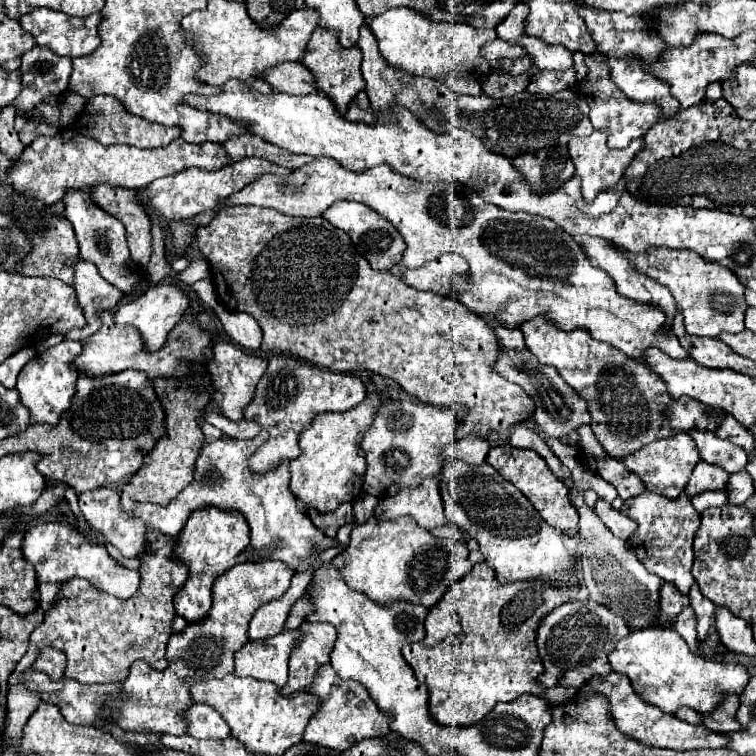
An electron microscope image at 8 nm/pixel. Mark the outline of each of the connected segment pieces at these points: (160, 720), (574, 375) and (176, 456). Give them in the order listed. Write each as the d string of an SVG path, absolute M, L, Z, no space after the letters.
M274 559L260 561L260 563L238 563L230 571L220 575L212 585L212 607L210 607L208 615L198 623L186 625L184 631L174 633L168 639L168 653L166 653L168 667L164 671L152 671L152 667L148 667L144 661L136 661L130 669L128 679L124 681L124 691L122 691L120 699L112 699L106 705L106 709L102 711L104 717L110 721L116 721L124 731L184 735L188 731L184 711L194 705L190 693L186 693L188 687L192 683L204 681L204 679L222 679L224 675L234 671L234 653L248 643L248 625L250 625L250 619L254 617L256 609L270 603L272 599L280 599L286 593L286 589L290 587L292 575L294 575L294 571L286 563L274 561Z
M538 315L524 321L520 331L524 333L526 347L538 357L538 361L554 365L560 377L588 401L592 431L604 451L614 459L680 431L716 431L722 417L726 417L724 409L710 409L690 397L672 399L666 391L666 383L650 371L646 363L628 357L608 343L596 341L588 329L562 331L548 317Z
M154 379L152 387L164 407L166 435L154 445L154 449L146 455L144 465L124 485L120 499L124 513L130 513L140 501L168 505L186 485L192 483L194 463L200 455L200 447L204 445L204 433L198 425L198 417L206 409L210 395L194 391L182 379Z

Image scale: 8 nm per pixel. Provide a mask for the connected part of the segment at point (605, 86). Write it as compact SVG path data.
M586 55L584 59L588 73L586 77L576 85L578 93L576 97L586 101L590 105L590 121L594 125L594 129L602 129L608 133L608 145L610 149L624 149L626 145L630 145L632 139L642 137L652 125L656 125L662 117L662 109L658 109L658 105L654 103L632 103L628 97L624 97L624 93L610 81L610 67L604 61L604 55Z

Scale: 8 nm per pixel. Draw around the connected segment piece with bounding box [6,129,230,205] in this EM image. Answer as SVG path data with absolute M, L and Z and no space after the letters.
M60 129L54 137L36 137L32 145L24 149L20 161L14 165L14 169L8 175L6 185L14 187L26 199L38 199L46 205L52 205L60 201L68 189L98 187L102 183L110 183L126 189L144 189L154 179L174 175L188 167L218 171L228 163L230 161L224 147L212 141L194 145L178 137L168 147L160 147L160 149L138 149L130 145L102 147L98 141L84 137L76 129Z

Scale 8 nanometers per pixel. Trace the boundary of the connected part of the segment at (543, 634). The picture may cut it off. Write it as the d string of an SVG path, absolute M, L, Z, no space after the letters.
M568 601L548 613L538 627L538 645L546 645L546 673L538 679L538 685L548 687L576 687L580 689L586 681L596 675L608 675L612 671L608 655L614 651L616 643L630 633L626 621L608 607L586 601Z

